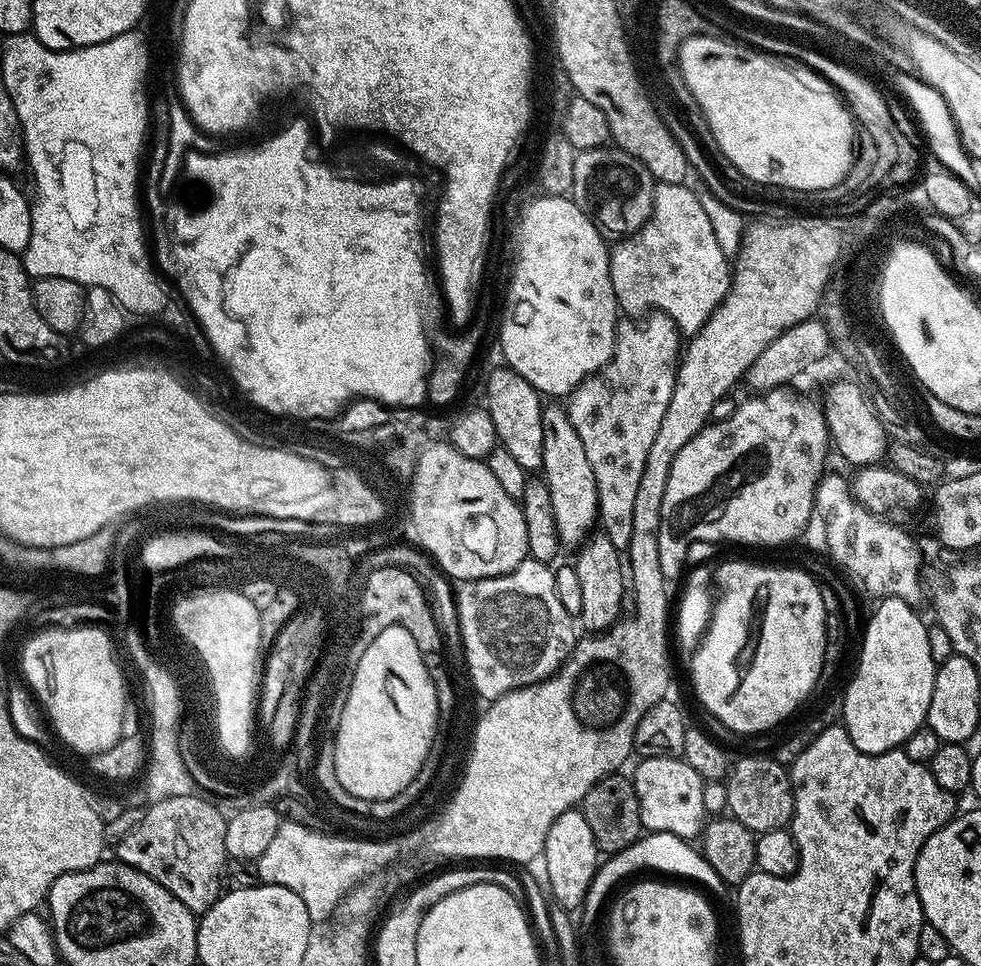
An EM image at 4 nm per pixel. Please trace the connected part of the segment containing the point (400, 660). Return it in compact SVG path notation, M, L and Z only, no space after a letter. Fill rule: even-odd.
M395 624L370 643L353 672L333 750L338 781L355 798L394 798L426 762L436 736L439 706L424 658L410 630Z

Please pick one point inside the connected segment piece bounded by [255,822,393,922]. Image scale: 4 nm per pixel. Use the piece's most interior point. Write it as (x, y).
(322, 869)

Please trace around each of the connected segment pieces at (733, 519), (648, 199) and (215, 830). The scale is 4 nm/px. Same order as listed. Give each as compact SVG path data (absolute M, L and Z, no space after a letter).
M787 387L775 388L772 392L765 392L759 398L752 398L756 400L744 400L732 413L729 414L725 420L717 419L715 422L709 422L705 424L703 430L698 434L694 434L694 438L690 438L690 442L686 442L686 446L682 446L682 450L678 450L678 458L674 458L674 466L670 466L670 479L666 482L666 494L662 498L662 522L660 523L660 529L658 530L658 559L662 562L662 574L668 581L675 581L675 576L680 571L683 573L684 559L688 556L688 551L691 550L695 544L720 544L725 540L728 544L788 544L792 539L799 537L803 533L804 528L807 526L807 522L814 515L814 505L816 502L816 488L820 485L822 477L825 475L826 469L824 469L824 459L827 458L828 452L830 456L830 441L828 438L828 427L824 421L824 410L819 403L816 404L812 400L796 400L796 396Z
M586 148L576 153L570 199L596 223L601 233L623 238L637 232L652 217L656 185L650 170L622 149Z
M193 794L155 801L151 805L152 809L149 807L145 811L142 822L138 822L138 826L134 826L134 830L130 830L130 834L126 834L115 845L115 859L119 863L128 864L142 874L154 878L154 882L166 886L166 890L170 890L170 894L174 894L174 898L178 898L178 902L182 902L182 906L186 906L194 914L203 914L210 910L210 906L214 906L214 902L222 895L220 875L226 859L228 825L225 813L220 812L211 799L203 800L200 796L204 797Z

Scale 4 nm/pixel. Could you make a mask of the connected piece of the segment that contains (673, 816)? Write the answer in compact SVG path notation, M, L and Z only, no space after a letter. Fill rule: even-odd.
M671 756L670 758L644 758L639 761L636 776L631 777L633 786L638 794L638 806L644 828L649 833L665 831L666 834L677 835L692 842L704 830L706 813L702 804L702 792L705 781L684 759Z

